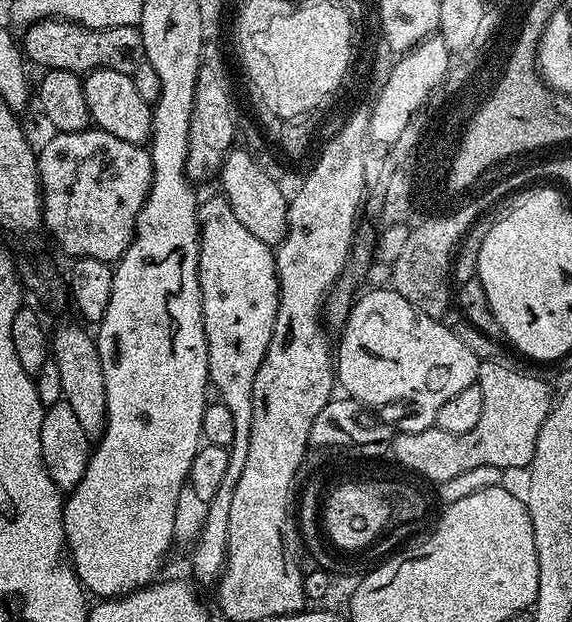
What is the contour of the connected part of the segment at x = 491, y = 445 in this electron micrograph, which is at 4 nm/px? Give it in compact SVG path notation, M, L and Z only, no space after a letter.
M498 359L481 362L484 415L480 415L472 431L452 435L452 431L440 431L435 427L415 433L399 432L393 438L392 456L404 468L411 469L414 472L411 474L435 483L456 479L456 475L464 475L464 471L472 471L475 467L525 470L534 457L540 427L544 427L546 416L551 411L552 396L540 378L501 363Z

